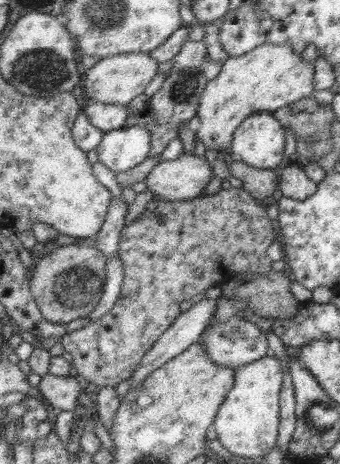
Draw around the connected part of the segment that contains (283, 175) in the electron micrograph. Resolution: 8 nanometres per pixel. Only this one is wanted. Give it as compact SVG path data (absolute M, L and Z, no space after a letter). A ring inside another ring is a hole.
M286 162L278 168L278 190L286 198L307 200L317 192L317 185L310 180L303 169Z

